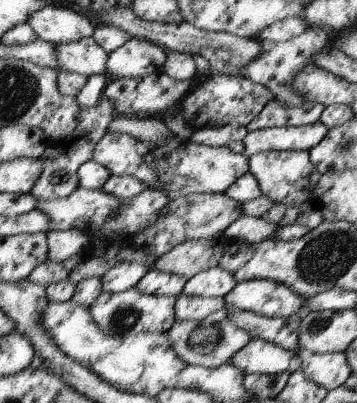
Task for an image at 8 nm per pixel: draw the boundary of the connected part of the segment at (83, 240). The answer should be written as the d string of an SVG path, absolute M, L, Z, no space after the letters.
M53 230L46 231L46 256L52 260L68 260L69 257L79 256L79 251L90 240L87 235L79 230Z

